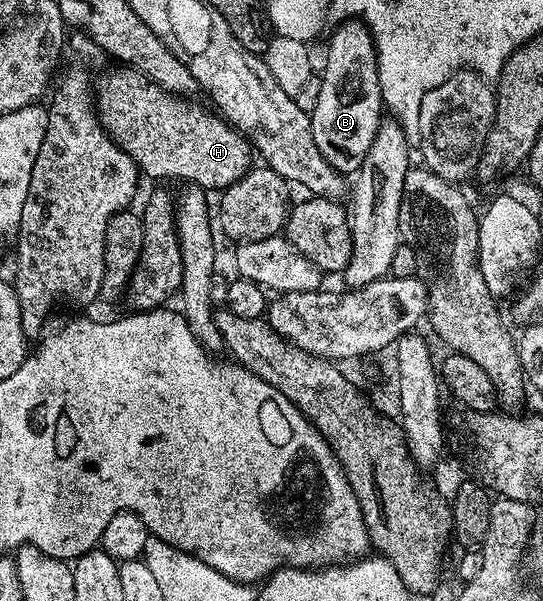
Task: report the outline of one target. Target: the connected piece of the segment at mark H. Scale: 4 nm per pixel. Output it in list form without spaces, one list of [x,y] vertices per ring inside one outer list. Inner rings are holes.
[[[120,66],[120,71],[111,71],[107,80],[97,87],[97,110],[99,123],[115,144],[129,157],[144,176],[151,179],[185,179],[185,183],[203,188],[208,193],[222,193],[239,183],[253,166],[253,148],[247,136],[235,130],[226,119],[214,110],[202,107],[199,103],[190,103],[190,98],[171,94],[147,75],[134,67]]]

